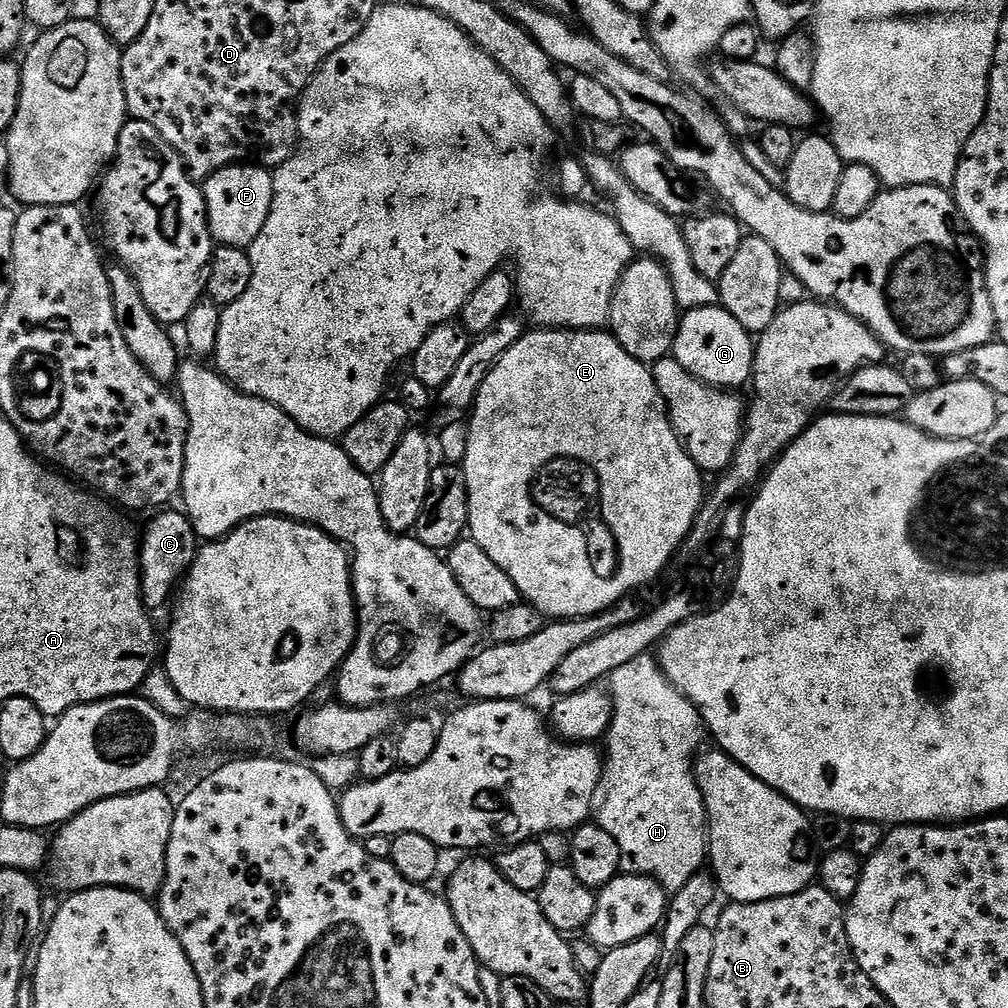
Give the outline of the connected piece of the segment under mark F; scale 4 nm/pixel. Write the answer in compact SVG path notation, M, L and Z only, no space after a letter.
M252 162L231 164L203 181L202 191L208 211L208 228L217 245L247 249L254 238L262 234L262 226L266 226L274 194L272 172L267 167Z

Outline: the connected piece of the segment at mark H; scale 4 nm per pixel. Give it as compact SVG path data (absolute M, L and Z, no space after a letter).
M652 654L618 666L618 670L607 677L606 691L612 698L612 725L606 733L608 753L605 751L602 756L604 774L598 823L618 842L621 873L648 876L675 894L705 867L708 854L708 815L694 771L694 761L702 748L700 743L704 736L706 740L704 720L700 710L668 681Z

